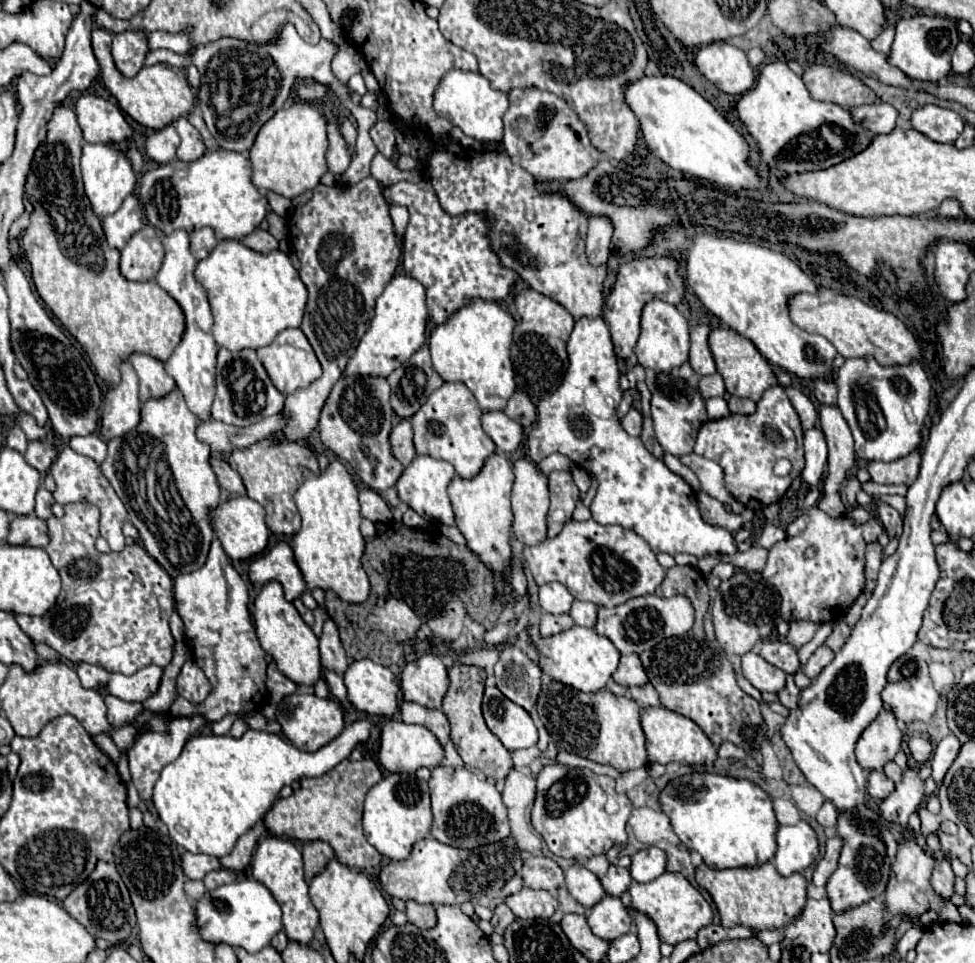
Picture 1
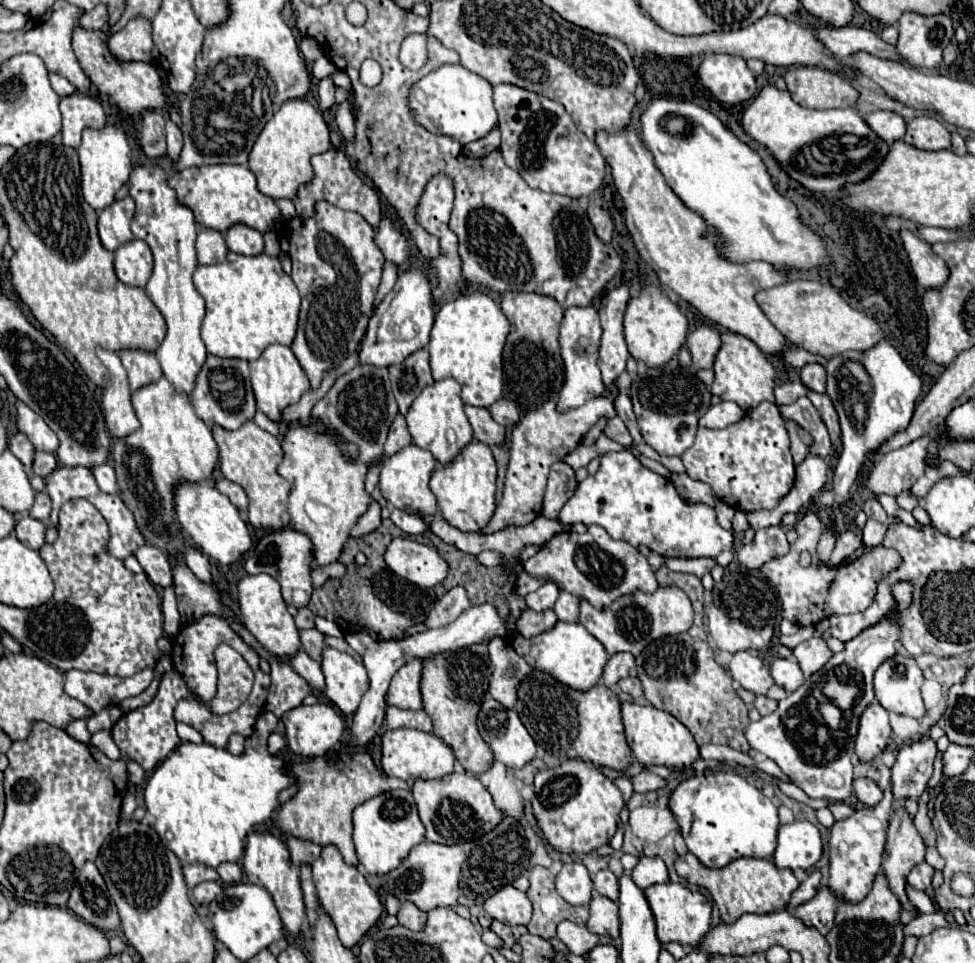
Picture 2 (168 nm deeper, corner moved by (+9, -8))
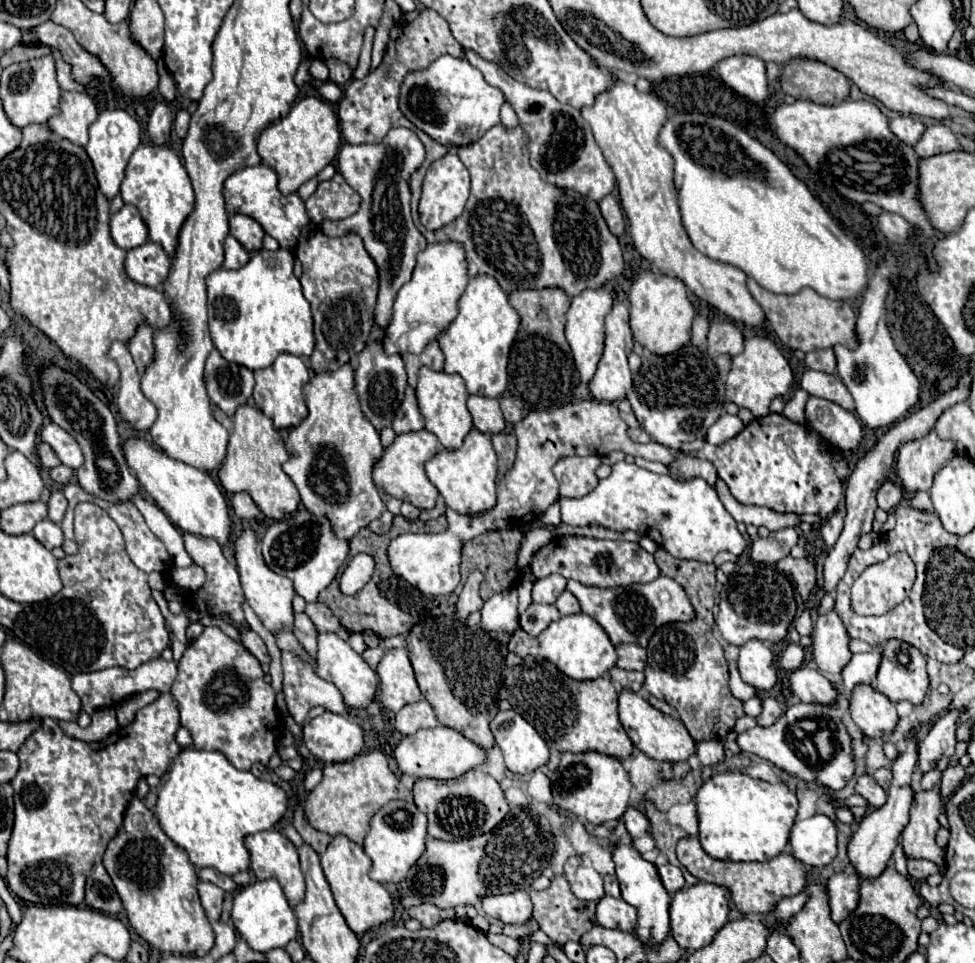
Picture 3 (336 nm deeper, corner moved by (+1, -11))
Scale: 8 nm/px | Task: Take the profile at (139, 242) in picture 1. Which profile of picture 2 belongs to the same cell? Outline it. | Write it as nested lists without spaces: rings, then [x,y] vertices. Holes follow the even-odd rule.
[[[133,239],[115,251],[115,273],[121,283],[145,287],[153,271],[153,255],[145,241]]]

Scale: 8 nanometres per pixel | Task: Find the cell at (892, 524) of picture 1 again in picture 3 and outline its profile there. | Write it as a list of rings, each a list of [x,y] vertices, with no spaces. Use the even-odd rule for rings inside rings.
[[[885,480],[885,482],[881,484],[879,492],[877,492],[877,504],[879,504],[879,508],[883,508],[885,512],[893,510],[893,508],[901,502],[901,498],[903,498],[903,488],[901,488],[901,484],[897,484],[897,482],[893,482],[893,480]]]

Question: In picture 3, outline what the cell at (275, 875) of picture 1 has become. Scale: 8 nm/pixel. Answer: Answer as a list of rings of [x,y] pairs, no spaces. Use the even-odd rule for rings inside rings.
[[[265,830],[265,832],[257,832],[257,834],[249,834],[249,836],[245,836],[245,848],[249,850],[251,872],[257,876],[257,880],[277,878],[291,906],[295,906],[297,902],[303,900],[305,880],[303,880],[303,872],[299,868],[299,854],[297,854],[297,848],[293,846],[293,842],[285,834],[281,834],[279,830]]]

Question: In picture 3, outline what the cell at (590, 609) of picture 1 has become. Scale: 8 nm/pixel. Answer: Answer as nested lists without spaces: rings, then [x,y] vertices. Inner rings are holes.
[[[565,590],[559,598],[557,598],[557,602],[555,602],[555,606],[557,606],[557,610],[563,614],[563,616],[569,616],[569,614],[577,614],[581,608],[579,608],[579,602],[577,602],[577,598],[569,592],[569,590]]]

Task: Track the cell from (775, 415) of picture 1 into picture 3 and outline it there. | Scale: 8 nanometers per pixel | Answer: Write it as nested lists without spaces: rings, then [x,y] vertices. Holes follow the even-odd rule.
[[[769,414],[749,422],[743,432],[723,446],[707,442],[697,456],[715,464],[719,478],[727,482],[731,494],[741,504],[765,506],[781,514],[817,514],[825,520],[843,500],[843,484],[835,474],[833,462],[845,460],[847,464],[853,464],[857,454],[833,448],[817,432],[811,430],[809,434],[805,424],[795,424],[783,414]]]

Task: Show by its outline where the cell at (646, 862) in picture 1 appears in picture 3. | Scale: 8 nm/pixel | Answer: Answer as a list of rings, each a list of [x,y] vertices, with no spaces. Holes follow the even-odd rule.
[[[671,864],[659,866],[659,876],[661,876],[661,882],[669,894],[675,894],[677,890],[681,890],[685,886],[683,872],[677,866],[671,866]]]

